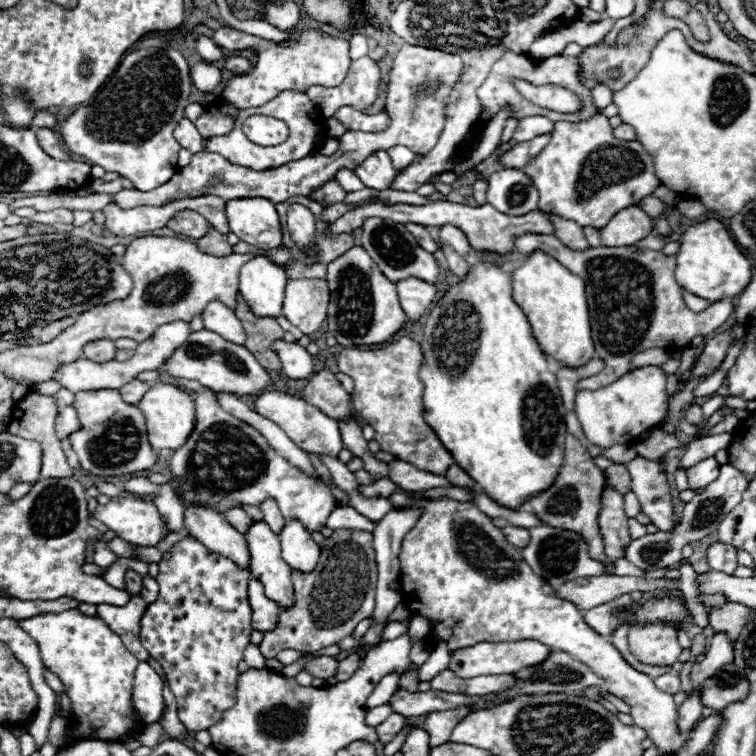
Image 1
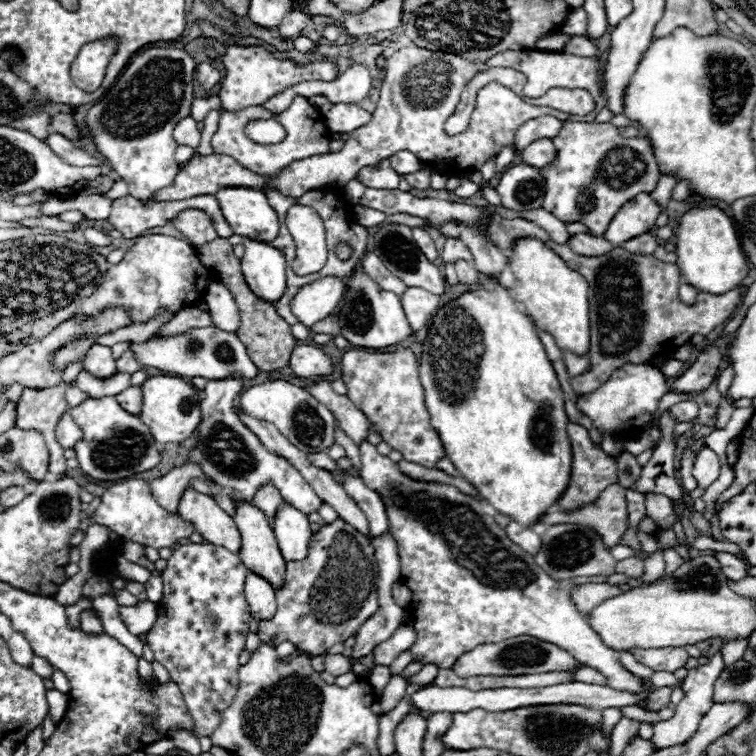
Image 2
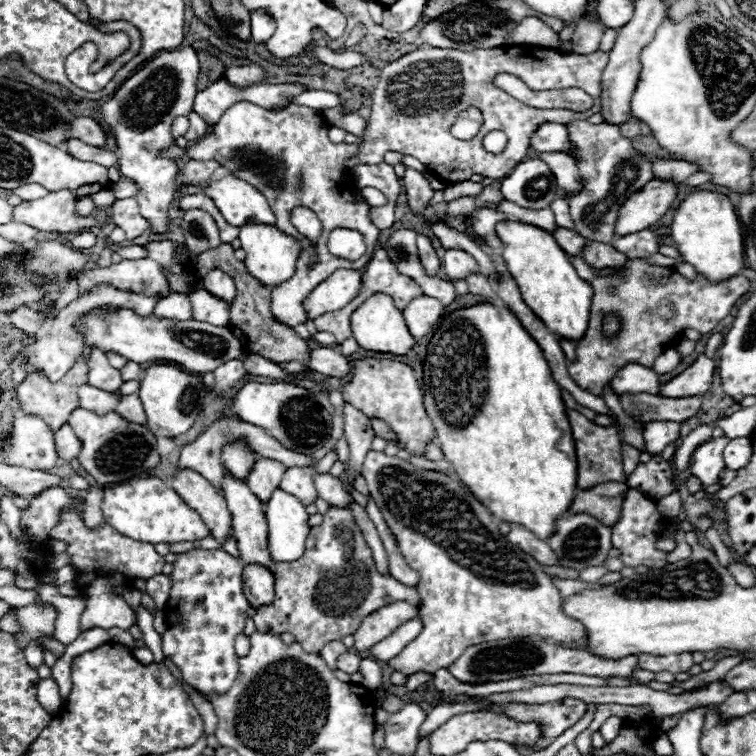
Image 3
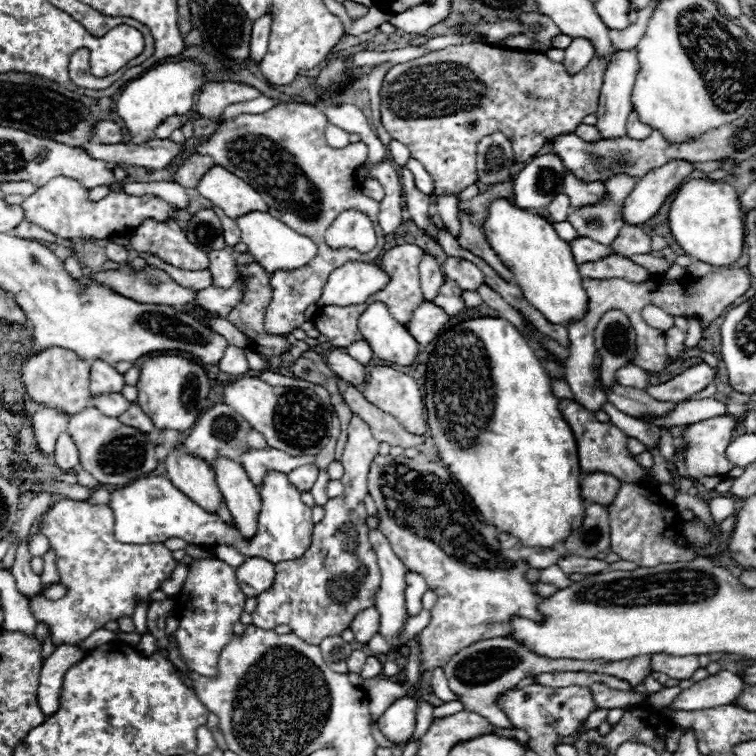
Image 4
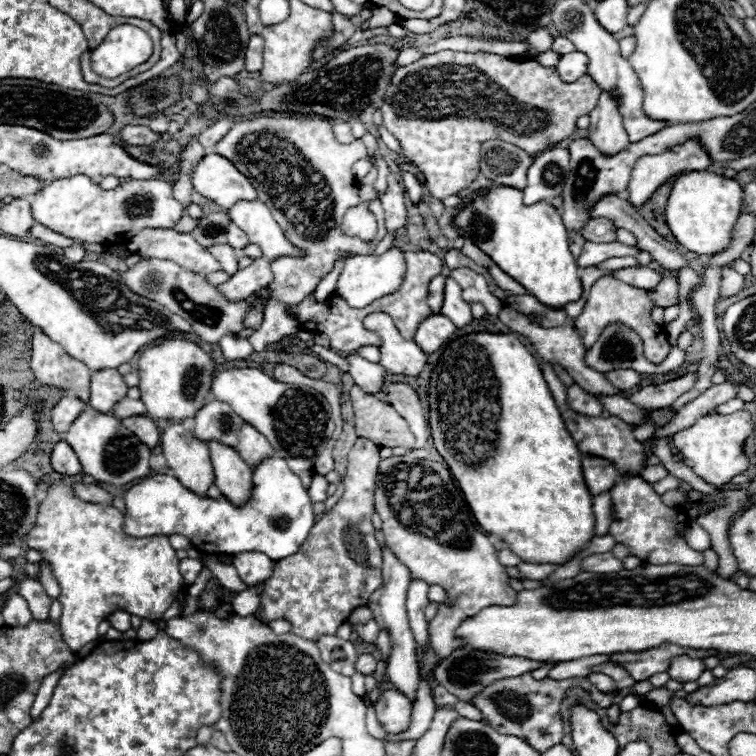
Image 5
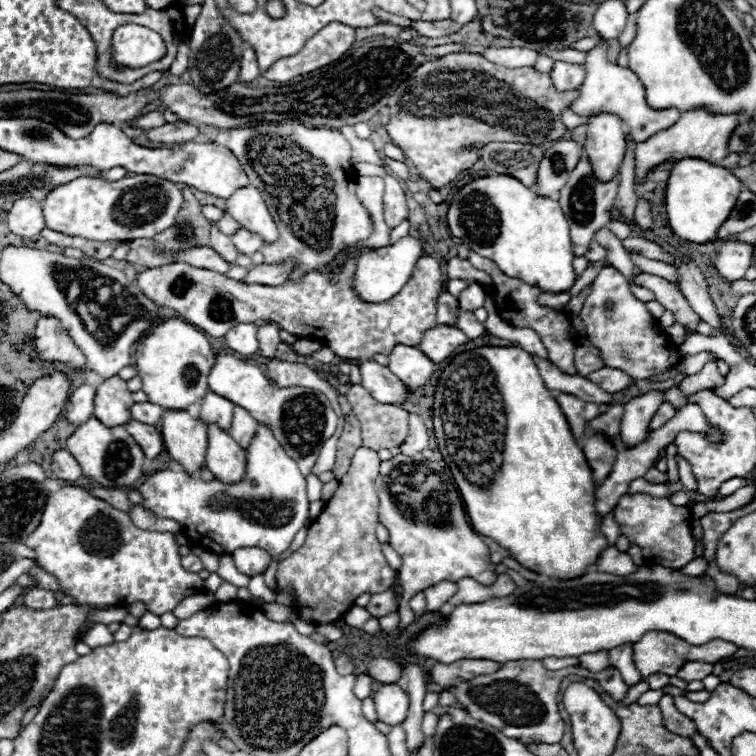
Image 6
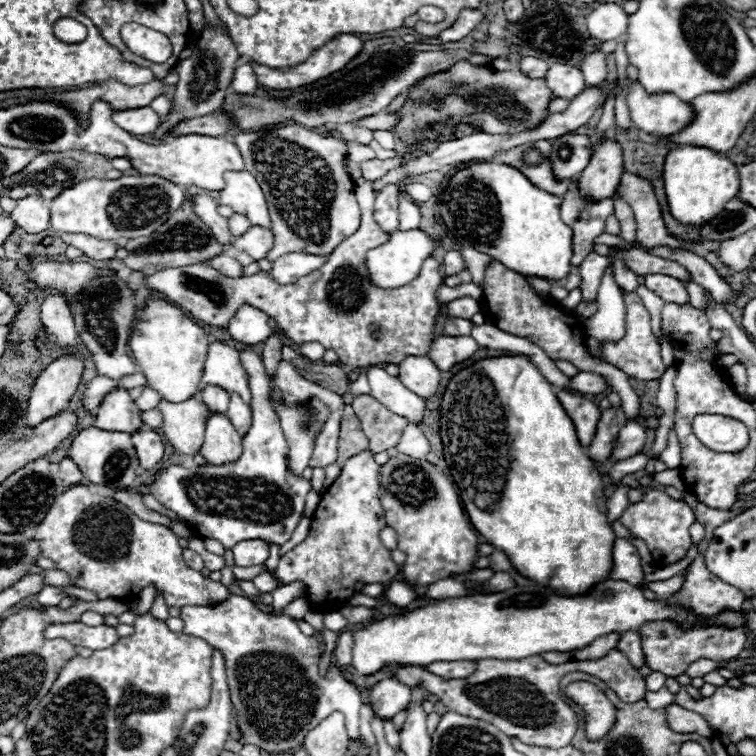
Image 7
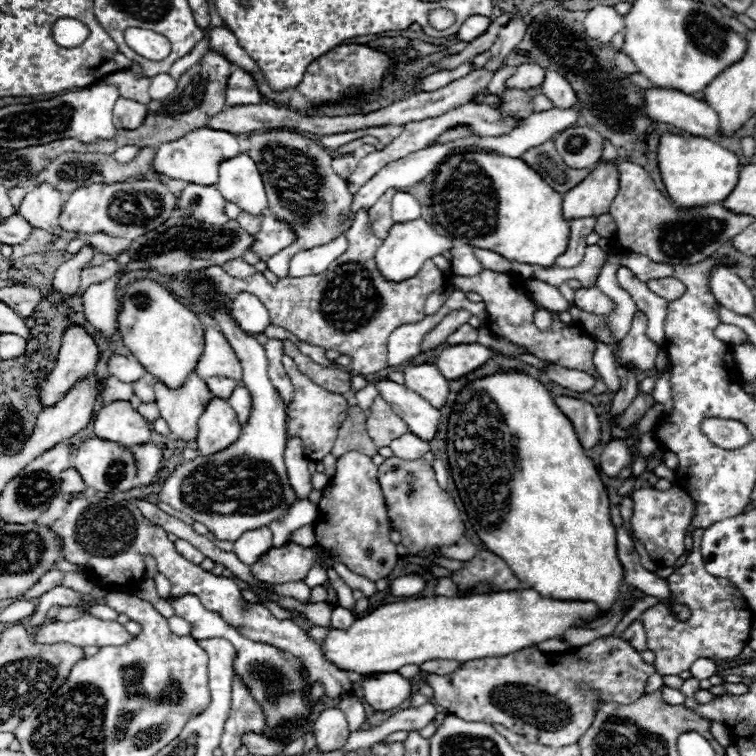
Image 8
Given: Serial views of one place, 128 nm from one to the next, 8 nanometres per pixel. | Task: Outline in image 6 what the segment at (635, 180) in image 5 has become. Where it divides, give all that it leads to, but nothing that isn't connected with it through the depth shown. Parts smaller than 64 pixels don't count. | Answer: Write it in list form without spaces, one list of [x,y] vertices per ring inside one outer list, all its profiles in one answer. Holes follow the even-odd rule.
[[[696,108],[690,112],[684,112],[674,126],[654,134],[650,140],[646,140],[642,144],[636,144],[636,152],[634,152],[636,154],[636,178],[644,178],[648,170],[662,164],[664,160],[680,160],[686,156],[702,158],[708,162],[722,160],[728,154],[728,140],[730,140],[730,134],[734,132],[734,128],[740,124],[740,116],[742,116],[742,112],[712,114],[706,108]]]

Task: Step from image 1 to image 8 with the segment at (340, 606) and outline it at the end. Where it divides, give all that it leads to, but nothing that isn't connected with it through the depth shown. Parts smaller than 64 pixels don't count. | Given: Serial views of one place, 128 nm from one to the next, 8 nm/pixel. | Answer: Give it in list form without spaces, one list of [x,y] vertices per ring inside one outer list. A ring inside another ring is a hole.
[[[346,452],[340,456],[334,478],[322,490],[324,496],[318,504],[318,512],[322,514],[318,514],[314,522],[316,542],[328,552],[324,568],[330,566],[330,556],[336,554],[352,572],[374,582],[386,578],[398,562],[396,544],[390,540],[384,496],[376,480],[376,472],[378,466],[362,452]],[[288,542],[284,548],[286,552],[282,548],[272,548],[250,566],[258,580],[268,584],[284,584],[306,578],[310,566],[314,564],[312,548],[304,548],[294,542]]]

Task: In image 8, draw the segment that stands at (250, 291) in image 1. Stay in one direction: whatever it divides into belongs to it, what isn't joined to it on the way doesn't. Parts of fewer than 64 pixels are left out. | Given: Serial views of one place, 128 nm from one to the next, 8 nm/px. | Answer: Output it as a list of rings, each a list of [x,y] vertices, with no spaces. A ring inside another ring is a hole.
[[[240,152],[220,164],[218,190],[226,196],[226,202],[238,204],[244,212],[262,214],[268,208],[262,176],[248,152]]]

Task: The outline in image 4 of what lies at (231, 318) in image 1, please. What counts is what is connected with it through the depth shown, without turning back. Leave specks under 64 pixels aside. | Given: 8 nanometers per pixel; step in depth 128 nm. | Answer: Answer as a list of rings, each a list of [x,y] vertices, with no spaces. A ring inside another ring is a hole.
[[[232,248],[214,250],[214,252],[208,252],[208,258],[210,258],[210,268],[208,270],[214,276],[214,286],[220,286],[220,288],[232,286],[234,280],[238,278],[234,250]]]

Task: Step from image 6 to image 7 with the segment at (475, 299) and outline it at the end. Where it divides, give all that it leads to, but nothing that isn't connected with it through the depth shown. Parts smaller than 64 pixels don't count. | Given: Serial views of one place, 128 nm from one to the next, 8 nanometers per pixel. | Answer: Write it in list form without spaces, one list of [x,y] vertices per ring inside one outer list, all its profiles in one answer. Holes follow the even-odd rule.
[[[458,298],[446,304],[448,308],[448,316],[450,318],[472,318],[476,312],[480,312],[480,306],[474,298]]]

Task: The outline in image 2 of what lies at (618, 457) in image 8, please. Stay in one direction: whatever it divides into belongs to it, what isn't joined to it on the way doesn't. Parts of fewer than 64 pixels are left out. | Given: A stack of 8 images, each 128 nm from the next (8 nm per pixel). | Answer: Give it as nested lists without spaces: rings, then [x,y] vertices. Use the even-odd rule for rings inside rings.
[[[712,344],[706,346],[698,360],[672,382],[672,392],[678,394],[700,394],[704,392],[716,378],[718,370],[720,370],[720,362],[722,362],[722,354],[720,350]]]

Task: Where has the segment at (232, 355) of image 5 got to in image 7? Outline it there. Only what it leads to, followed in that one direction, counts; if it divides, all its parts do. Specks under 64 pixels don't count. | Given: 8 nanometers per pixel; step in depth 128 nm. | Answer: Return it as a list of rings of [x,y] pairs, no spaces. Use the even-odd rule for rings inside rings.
[[[242,304],[242,308],[238,308],[238,312],[230,318],[228,324],[228,332],[234,340],[252,346],[258,344],[262,340],[266,340],[270,336],[270,332],[274,332],[274,328],[268,326],[270,316],[250,304]]]

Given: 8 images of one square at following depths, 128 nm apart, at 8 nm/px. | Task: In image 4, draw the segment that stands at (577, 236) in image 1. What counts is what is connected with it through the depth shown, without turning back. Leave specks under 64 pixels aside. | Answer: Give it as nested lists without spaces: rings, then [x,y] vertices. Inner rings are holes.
[[[618,254],[606,256],[604,260],[586,262],[578,266],[582,278],[626,278],[632,282],[642,282],[650,278],[650,272],[644,270],[638,264],[632,264],[628,258],[622,258]]]

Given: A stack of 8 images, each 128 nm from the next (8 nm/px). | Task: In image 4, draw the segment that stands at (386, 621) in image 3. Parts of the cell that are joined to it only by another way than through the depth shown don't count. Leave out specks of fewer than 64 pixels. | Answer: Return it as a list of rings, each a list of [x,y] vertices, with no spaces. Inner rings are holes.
[[[370,608],[370,610],[358,612],[358,616],[352,620],[350,628],[352,628],[356,640],[366,644],[372,638],[372,634],[378,632],[378,624],[380,624],[380,616],[374,608]]]

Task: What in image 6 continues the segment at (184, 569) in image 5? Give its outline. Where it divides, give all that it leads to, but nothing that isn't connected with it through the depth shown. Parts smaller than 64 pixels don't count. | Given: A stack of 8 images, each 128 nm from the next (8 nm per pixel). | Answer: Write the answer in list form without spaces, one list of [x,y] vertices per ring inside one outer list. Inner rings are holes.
[[[192,552],[186,554],[186,556],[182,556],[182,566],[184,566],[188,572],[200,572],[200,570],[204,570],[200,558],[198,558],[196,554],[192,554]]]

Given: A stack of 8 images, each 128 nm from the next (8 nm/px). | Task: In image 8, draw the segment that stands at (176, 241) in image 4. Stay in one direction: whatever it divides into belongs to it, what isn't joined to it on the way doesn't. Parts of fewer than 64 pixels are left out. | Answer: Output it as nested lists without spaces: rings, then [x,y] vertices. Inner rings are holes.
[[[240,258],[222,264],[222,268],[224,268],[230,276],[234,276],[234,278],[246,278],[246,276],[252,276],[252,274],[256,272],[252,264],[246,264],[246,262],[240,260]]]

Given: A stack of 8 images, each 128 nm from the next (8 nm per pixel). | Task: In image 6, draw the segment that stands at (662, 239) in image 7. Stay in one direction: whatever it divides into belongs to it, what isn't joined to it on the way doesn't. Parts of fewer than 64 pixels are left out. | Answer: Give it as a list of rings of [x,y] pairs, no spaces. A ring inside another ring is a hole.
[[[638,198],[636,204],[636,224],[642,230],[650,230],[652,232],[652,212],[650,212],[650,202],[644,198]]]

